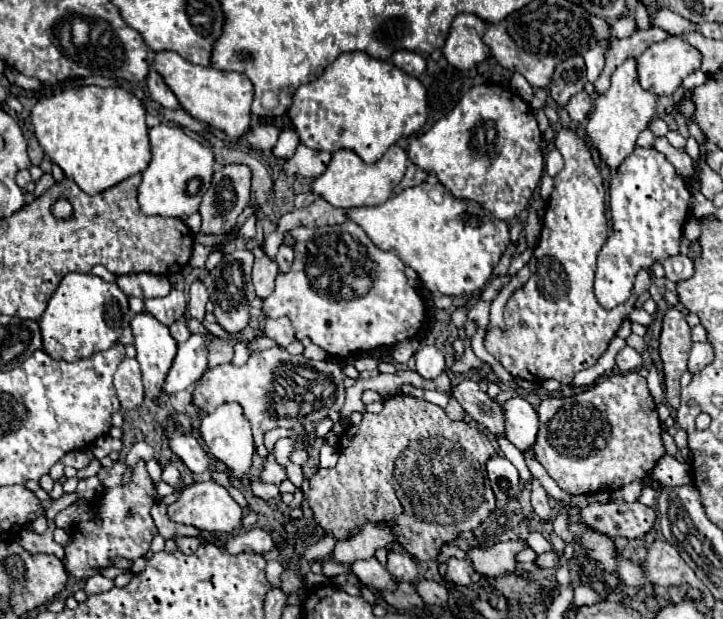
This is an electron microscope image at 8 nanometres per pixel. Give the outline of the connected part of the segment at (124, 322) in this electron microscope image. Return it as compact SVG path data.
M67 273L57 291L47 303L45 313L39 319L43 351L53 359L77 361L109 349L117 343L119 335L131 321L127 295L101 277L85 273Z

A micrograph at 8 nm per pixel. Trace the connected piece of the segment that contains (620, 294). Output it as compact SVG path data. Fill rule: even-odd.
M635 147L635 151L615 171L611 185L609 185L609 207L611 207L611 217L613 217L613 233L599 251L597 271L595 271L595 297L605 309L613 309L629 299L633 279L641 269L651 273L653 263L663 263L667 257L679 253L683 225L689 215L689 203L691 203L691 191L687 189L685 177L655 147L649 147L649 149Z

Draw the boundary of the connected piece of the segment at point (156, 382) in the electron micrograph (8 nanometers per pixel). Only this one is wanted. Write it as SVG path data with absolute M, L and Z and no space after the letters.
M141 311L131 321L137 361L143 371L145 397L157 399L161 395L163 381L177 353L177 343L169 335L169 329L161 325L151 313Z

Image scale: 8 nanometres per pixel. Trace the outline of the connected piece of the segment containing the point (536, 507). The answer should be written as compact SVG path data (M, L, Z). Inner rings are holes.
M533 479L533 489L531 489L531 505L533 511L539 515L541 521L551 521L551 505L547 493L539 487L539 483Z

